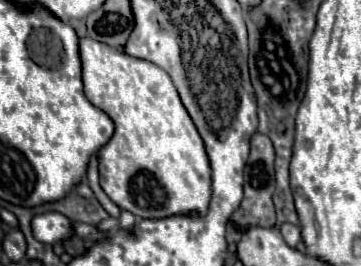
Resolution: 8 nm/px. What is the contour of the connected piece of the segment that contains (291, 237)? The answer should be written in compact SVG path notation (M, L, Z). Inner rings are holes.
M285 222L285 224L279 228L279 232L281 232L283 240L285 240L289 246L293 246L293 248L301 242L301 226L299 226L299 224L289 224L289 222Z

